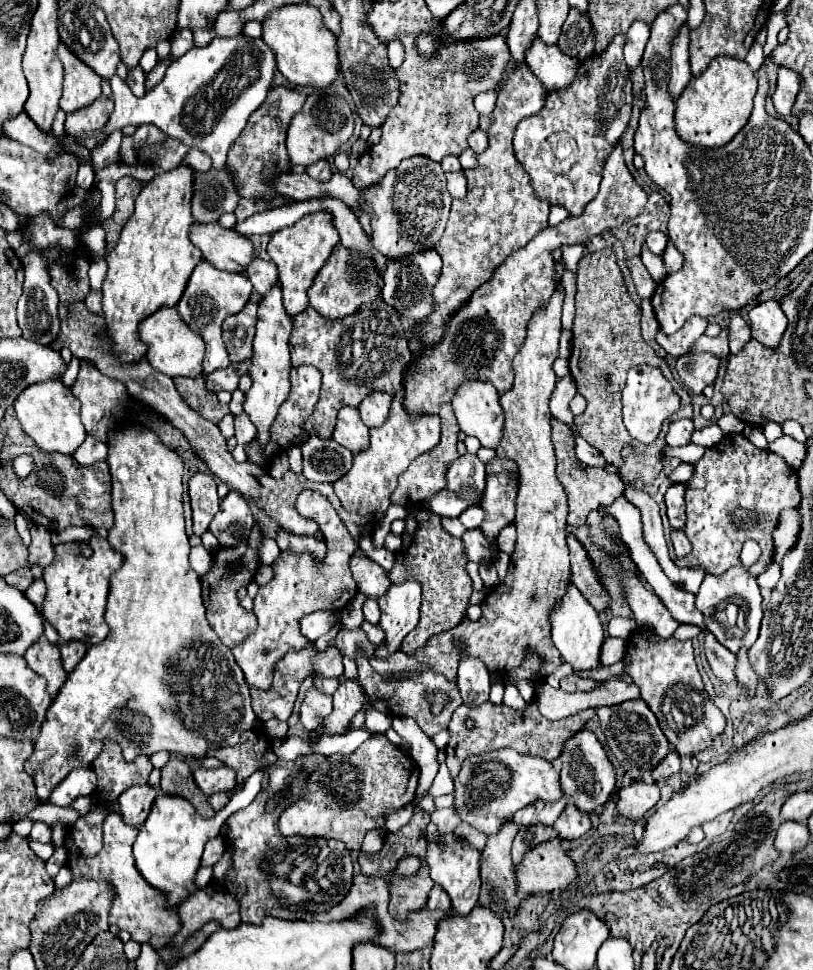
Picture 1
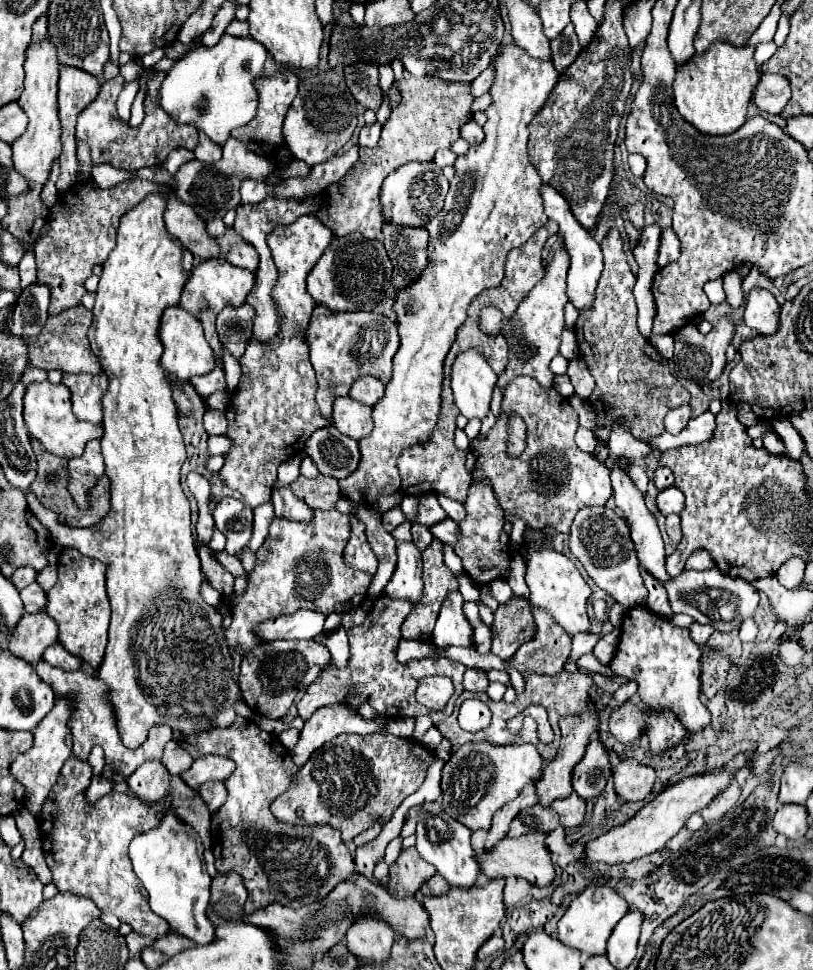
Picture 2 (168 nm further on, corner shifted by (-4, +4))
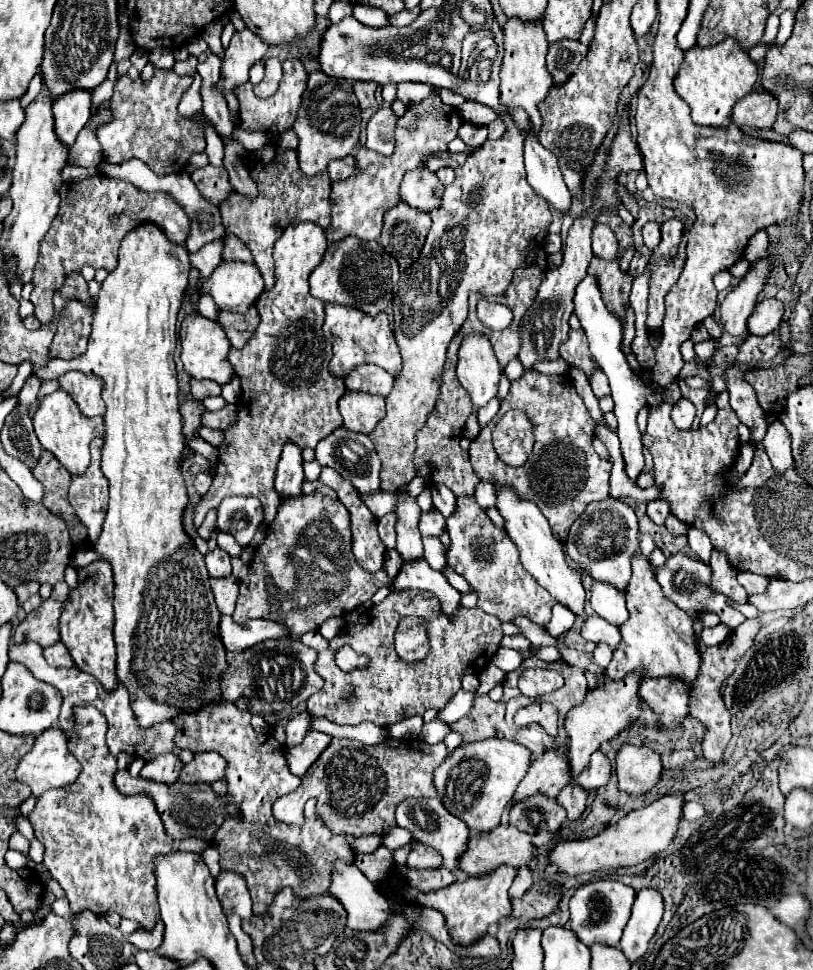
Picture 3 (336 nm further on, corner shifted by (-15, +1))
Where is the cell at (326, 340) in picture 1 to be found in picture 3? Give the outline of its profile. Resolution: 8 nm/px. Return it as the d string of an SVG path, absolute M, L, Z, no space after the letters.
M326 304L326 322L324 322L324 336L332 342L332 360L330 360L330 374L332 376L348 376L352 368L360 364L378 364L392 376L400 372L400 350L396 348L396 336L390 328L390 322L386 314L380 314L376 318L366 316L364 312L340 304Z

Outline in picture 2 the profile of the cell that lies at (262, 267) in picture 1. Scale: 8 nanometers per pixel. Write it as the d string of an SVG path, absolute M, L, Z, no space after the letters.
M235 243L235 245L231 245L231 249L225 255L225 259L229 263L233 263L235 267L249 269L251 273L257 271L257 251L249 243Z

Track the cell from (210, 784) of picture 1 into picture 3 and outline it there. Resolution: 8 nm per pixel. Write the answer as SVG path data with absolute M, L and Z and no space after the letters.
M216 752L196 754L194 760L182 768L180 780L186 784L196 784L196 782L212 784L212 782L224 778L224 766L226 764L228 762L224 758L220 758Z

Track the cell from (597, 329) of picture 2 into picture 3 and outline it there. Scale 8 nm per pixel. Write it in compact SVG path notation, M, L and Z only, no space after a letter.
M598 256L592 258L590 266L588 266L588 274L594 274L598 278L600 284L600 292L602 292L602 300L606 304L606 308L620 318L622 326L626 324L626 310L630 306L630 286L634 276L626 274L620 270L618 260L600 260Z

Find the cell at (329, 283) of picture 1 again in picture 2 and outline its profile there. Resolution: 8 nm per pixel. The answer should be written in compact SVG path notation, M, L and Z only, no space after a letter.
M353 231L345 237L335 237L323 251L317 265L307 275L307 293L321 305L333 311L373 311L383 299L391 285L391 261L381 241L365 239Z

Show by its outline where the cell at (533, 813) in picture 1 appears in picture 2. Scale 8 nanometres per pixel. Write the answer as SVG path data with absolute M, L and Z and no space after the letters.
M599 707L587 709L585 713L577 713L577 715L571 715L571 717L567 717L567 715L561 717L559 719L559 729L561 729L561 745L559 745L557 757L543 769L543 775L537 781L537 793L541 797L539 805L545 805L545 807L549 807L553 799L567 797L567 793L573 791L573 787L571 787L571 775L573 775L575 765L585 755L585 749L589 745L589 737L593 733L597 733L597 729L599 729Z

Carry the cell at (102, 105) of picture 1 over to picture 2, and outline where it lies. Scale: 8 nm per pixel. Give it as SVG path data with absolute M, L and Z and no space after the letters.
M159 71L151 79L147 79L147 91L145 91L145 101L143 101L145 119L139 127L129 127L127 123L121 123L121 119L115 111L115 99L117 99L117 95L123 87L121 75L103 83L101 93L97 95L97 99L77 119L77 139L85 141L91 147L93 163L109 163L109 165L119 167L119 169L137 171L141 167L163 165L169 151L173 151L173 149L179 149L179 147L185 147L185 149L191 149L191 151L195 149L195 145L197 145L195 125L193 123L179 125L155 101L159 97L159 87L161 87L165 75L167 73Z

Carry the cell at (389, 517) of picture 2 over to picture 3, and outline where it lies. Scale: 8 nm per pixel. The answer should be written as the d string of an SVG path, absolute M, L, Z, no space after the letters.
M386 514L378 520L378 534L382 538L382 542L386 544L386 548L394 548L396 546L396 514Z

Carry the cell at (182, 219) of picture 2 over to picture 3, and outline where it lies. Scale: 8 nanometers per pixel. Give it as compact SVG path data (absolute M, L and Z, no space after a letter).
M94 174L82 182L64 182L60 188L62 202L60 212L54 218L48 234L40 244L40 260L34 268L34 292L30 302L34 304L34 316L48 324L54 318L52 298L56 290L64 286L68 272L80 272L82 266L106 268L114 270L118 264L118 250L124 234L132 230L136 224L154 222L158 224L166 236L176 244L186 244L190 232L190 220L184 208L172 200L166 192L140 192L132 184L110 178L104 174Z

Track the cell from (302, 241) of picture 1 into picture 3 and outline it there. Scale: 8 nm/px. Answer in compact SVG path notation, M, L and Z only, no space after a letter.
M300 222L282 232L282 236L274 244L274 262L276 262L276 284L270 292L264 292L256 302L260 312L260 326L256 328L252 340L240 350L230 348L228 360L234 366L236 374L242 380L242 396L236 404L238 420L232 428L228 428L224 444L218 446L218 468L214 474L212 488L202 502L194 508L196 526L202 524L206 512L210 508L218 508L226 496L256 496L264 508L264 524L270 524L278 512L280 496L274 490L276 466L280 462L280 454L286 442L296 444L298 448L316 448L316 444L334 432L334 428L342 426L342 416L338 412L338 400L344 396L346 386L342 378L334 378L328 372L328 362L332 358L332 346L326 344L322 334L324 324L324 302L316 300L310 294L308 276L324 258L322 254L328 250L328 238L324 236L324 228L312 222Z

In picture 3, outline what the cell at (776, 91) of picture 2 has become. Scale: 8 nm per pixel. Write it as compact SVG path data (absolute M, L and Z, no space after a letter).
M756 90L748 94L744 100L736 102L732 110L732 120L736 126L754 126L754 128L770 128L778 116L776 98L770 92Z

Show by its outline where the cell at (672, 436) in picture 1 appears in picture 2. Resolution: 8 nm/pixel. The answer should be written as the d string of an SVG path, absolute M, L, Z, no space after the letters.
M679 405L665 415L665 431L671 435L677 435L681 429L685 429L689 419L691 419L689 405Z

